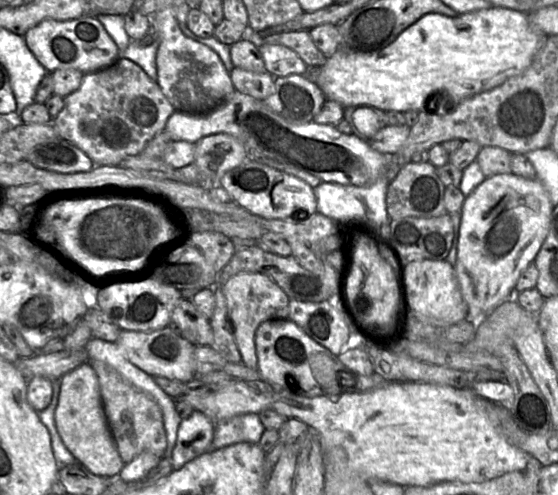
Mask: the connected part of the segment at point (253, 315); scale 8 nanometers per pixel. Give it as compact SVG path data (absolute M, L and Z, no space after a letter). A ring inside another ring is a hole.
M239 273L221 285L228 307L228 318L232 324L235 341L240 352L242 363L251 369L258 368L255 348L255 332L258 326L268 320L286 320L289 315L289 298L284 291L269 277L260 273Z

